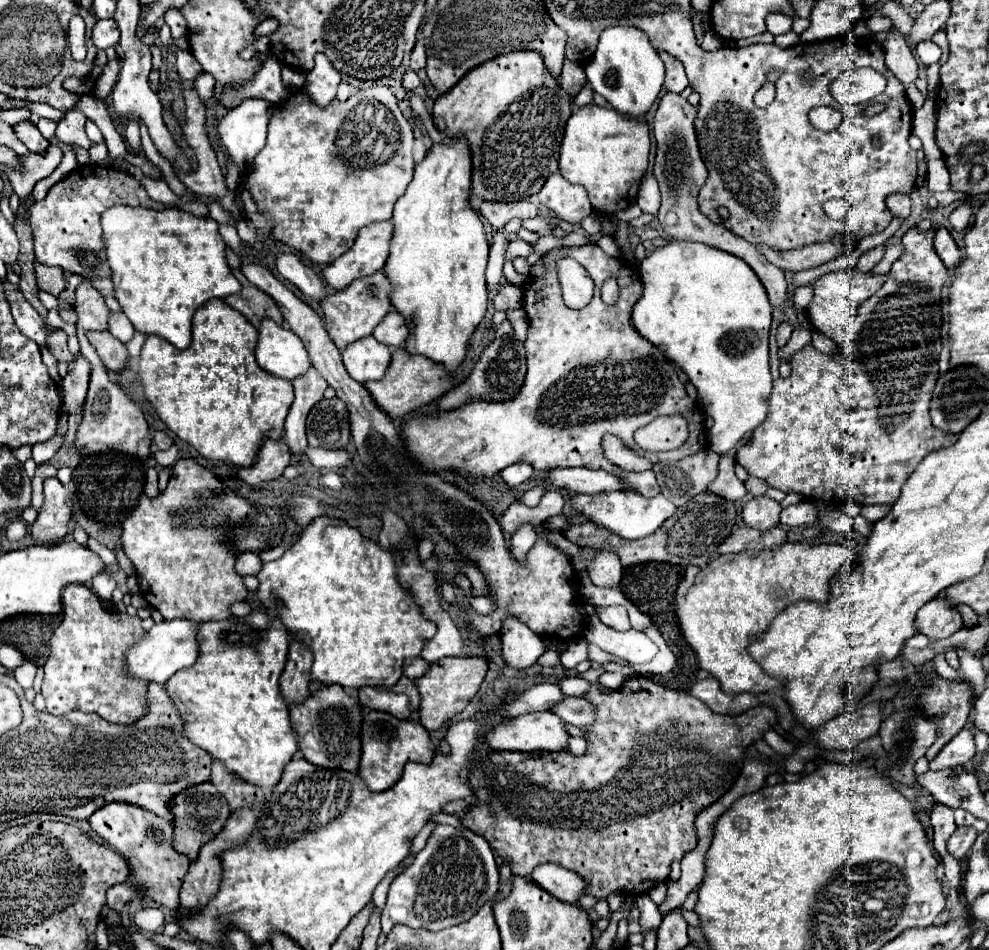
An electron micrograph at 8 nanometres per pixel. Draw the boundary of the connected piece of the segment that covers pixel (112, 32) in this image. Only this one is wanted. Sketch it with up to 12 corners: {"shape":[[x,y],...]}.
{"shape":[[114,18],[96,22],[92,42],[106,50],[120,40]]}

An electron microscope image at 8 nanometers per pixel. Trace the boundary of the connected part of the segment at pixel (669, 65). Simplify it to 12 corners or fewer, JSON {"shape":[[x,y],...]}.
{"shape":[[662,52],[666,66],[664,86],[682,92],[688,86],[684,66],[674,56]]}

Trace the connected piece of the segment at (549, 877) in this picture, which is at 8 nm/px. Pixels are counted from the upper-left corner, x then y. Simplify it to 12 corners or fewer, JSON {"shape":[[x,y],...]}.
{"shape":[[558,864],[530,878],[562,902],[576,904],[588,882]]}

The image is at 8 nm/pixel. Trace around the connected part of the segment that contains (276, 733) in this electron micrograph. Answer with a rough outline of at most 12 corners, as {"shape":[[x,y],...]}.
{"shape":[[266,610],[200,626],[166,682],[188,738],[272,790],[298,750]]}

